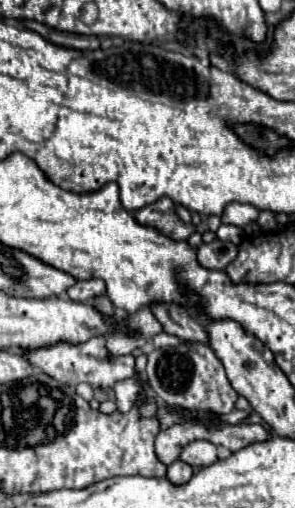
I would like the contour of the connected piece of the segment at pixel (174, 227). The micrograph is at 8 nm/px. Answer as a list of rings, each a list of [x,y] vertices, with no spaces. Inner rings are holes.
[[[159,198],[157,202],[139,208],[133,216],[139,224],[151,226],[175,242],[187,240],[197,230],[193,224],[187,224],[177,216],[175,202],[169,198]]]

